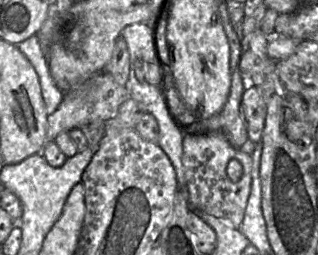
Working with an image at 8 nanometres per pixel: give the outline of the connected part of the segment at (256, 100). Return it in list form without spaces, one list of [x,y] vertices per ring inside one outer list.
[[[256,87],[245,89],[241,106],[248,138],[254,143],[261,142],[267,108],[261,93]]]

